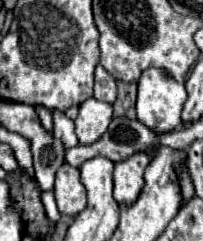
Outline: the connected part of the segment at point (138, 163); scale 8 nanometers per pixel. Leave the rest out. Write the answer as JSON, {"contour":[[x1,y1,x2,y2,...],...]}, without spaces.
{"contour":[[135,154,133,158,115,164,115,200,119,204,131,206,139,198,145,186,143,174,149,162,151,158,147,154]]}

